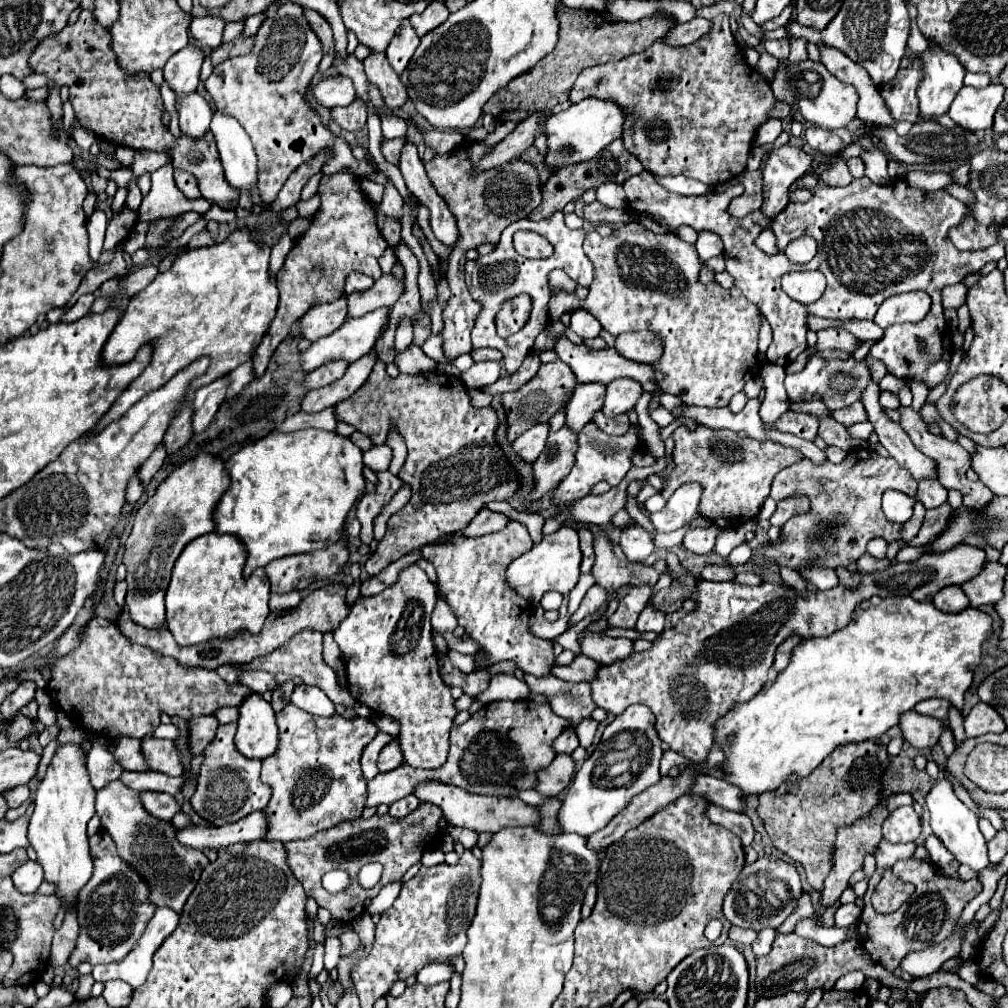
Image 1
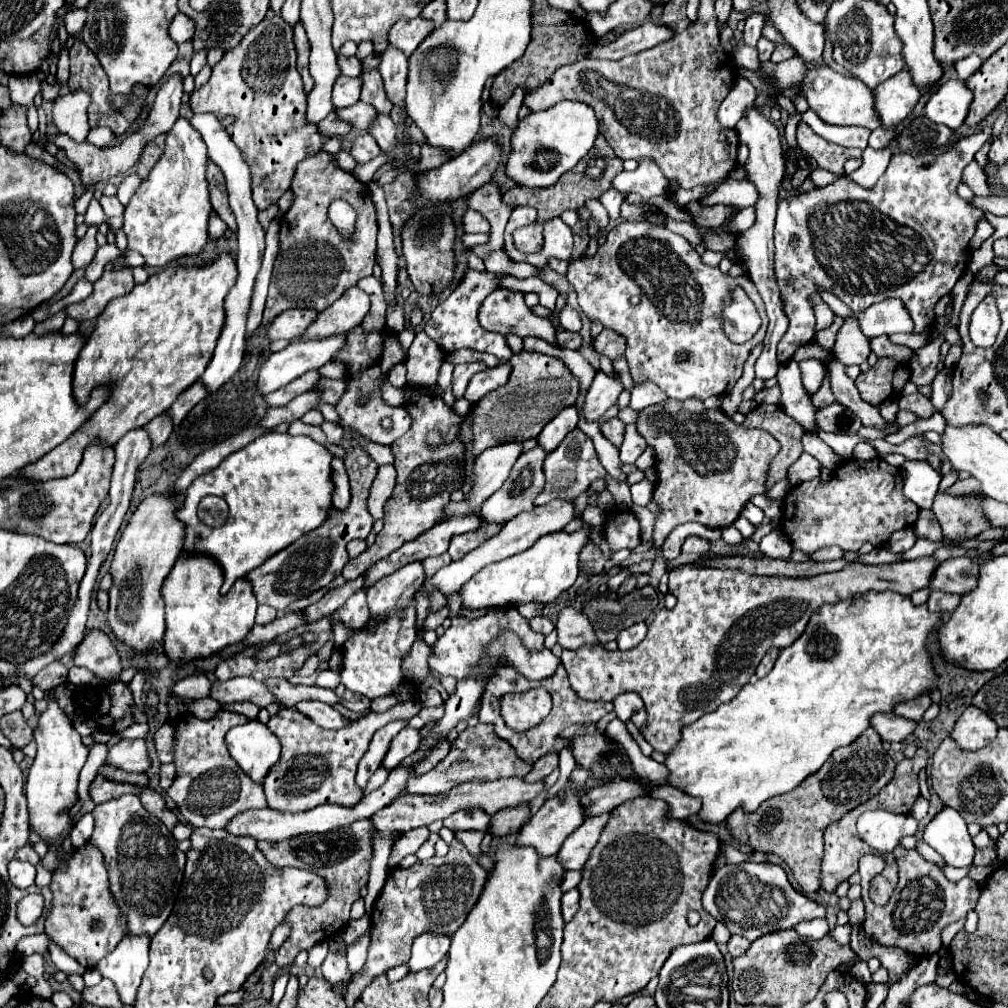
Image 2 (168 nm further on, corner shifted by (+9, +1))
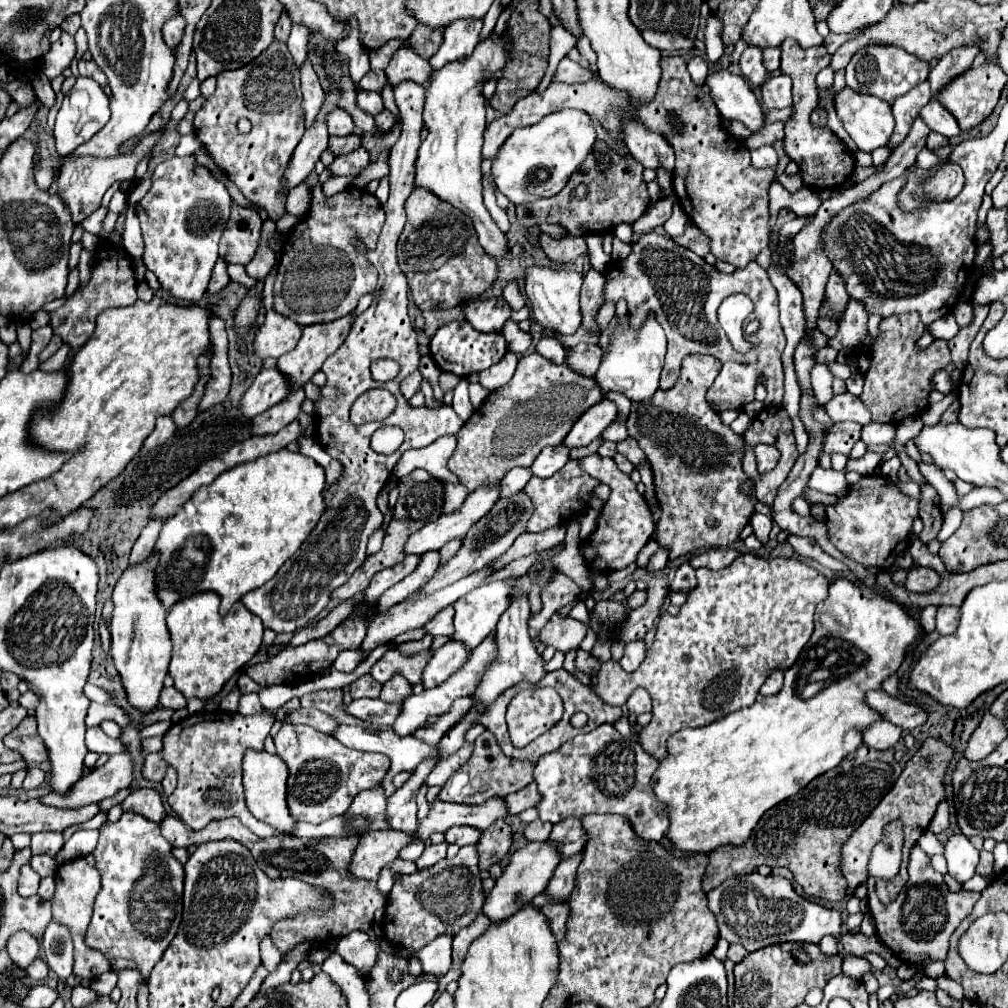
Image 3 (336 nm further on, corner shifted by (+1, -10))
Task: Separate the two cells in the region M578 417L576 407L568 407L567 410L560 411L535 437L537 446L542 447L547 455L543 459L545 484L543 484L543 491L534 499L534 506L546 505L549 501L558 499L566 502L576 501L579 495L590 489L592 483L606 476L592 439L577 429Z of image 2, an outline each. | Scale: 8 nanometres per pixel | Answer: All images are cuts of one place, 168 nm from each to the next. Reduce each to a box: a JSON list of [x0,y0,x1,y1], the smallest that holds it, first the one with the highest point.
[[535,406,578,454],[534,429,606,506]]

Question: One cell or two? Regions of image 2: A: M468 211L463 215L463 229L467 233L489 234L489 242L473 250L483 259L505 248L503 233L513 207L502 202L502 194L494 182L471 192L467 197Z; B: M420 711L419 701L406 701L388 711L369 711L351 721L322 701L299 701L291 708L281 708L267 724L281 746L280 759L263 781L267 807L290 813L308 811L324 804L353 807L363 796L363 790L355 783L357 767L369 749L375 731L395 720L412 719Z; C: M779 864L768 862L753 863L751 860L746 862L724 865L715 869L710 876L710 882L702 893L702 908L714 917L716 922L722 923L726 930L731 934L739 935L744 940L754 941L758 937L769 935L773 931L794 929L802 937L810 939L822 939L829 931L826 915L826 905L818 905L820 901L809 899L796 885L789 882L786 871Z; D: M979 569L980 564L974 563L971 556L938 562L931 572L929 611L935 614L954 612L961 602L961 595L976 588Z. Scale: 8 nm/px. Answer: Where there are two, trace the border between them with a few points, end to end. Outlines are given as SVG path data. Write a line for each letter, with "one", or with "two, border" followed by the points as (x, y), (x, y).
A: two, border (468, 208), (477, 210), (482, 215), (489, 224), (489, 233)
B: two, border (293, 707), (326, 729), (340, 729), (343, 726), (350, 725), (353, 721)
C: two, border (823, 917), (819, 916), (799, 922), (793, 928)
D: two, border (932, 590), (944, 590), (957, 593), (960, 596)

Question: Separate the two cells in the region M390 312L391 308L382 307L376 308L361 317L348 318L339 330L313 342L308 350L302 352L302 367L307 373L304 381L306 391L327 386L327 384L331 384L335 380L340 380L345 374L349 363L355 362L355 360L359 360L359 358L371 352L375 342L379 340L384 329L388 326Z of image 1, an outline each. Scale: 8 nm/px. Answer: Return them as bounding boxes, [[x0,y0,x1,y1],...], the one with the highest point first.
[[301,307,391,373],[304,359,348,391]]

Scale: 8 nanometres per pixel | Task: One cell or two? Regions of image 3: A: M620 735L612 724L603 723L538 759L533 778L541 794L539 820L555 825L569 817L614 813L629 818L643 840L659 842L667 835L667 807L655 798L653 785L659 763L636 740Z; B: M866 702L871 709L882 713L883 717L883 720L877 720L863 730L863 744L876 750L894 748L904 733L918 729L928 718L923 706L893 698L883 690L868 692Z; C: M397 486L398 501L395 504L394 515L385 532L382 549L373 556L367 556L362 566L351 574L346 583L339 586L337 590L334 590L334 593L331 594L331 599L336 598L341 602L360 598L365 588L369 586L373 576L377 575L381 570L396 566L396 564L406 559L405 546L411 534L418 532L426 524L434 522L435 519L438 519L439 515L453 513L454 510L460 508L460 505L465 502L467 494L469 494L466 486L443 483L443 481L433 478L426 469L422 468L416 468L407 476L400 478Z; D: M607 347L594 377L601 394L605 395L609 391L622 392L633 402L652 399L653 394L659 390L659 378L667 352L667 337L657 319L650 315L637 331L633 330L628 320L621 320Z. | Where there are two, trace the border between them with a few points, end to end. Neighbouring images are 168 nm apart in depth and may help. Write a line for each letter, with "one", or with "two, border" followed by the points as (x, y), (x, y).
A: one
B: two, border (883, 719), (891, 721), (904, 732)
C: two, border (445, 483), (442, 498), (443, 512)
D: one

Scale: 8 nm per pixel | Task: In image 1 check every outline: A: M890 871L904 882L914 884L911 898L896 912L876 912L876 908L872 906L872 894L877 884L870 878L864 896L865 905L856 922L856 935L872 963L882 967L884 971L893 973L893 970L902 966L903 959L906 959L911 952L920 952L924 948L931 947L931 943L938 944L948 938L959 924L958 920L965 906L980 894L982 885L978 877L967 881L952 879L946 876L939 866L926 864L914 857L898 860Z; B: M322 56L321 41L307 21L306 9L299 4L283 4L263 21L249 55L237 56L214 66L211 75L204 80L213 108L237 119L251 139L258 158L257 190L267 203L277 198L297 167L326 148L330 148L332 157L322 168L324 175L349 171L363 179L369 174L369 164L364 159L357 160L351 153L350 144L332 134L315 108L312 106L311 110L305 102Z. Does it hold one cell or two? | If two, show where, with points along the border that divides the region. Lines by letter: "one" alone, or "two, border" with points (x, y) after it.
A: one
B: one

